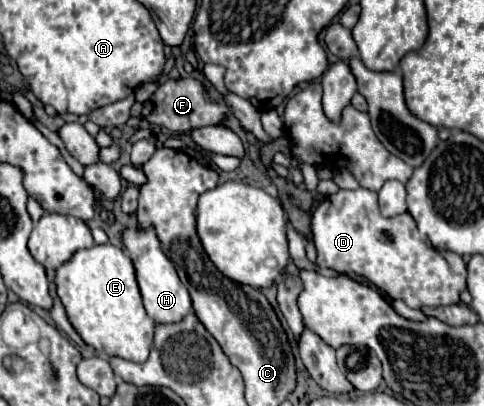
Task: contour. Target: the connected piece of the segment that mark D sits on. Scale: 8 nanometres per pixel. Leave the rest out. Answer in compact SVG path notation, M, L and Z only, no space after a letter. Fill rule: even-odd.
M358 188L358 190L338 190L336 194L330 194L326 200L318 204L318 208L312 214L312 240L316 244L318 256L316 266L318 268L332 268L342 274L358 274L376 284L382 292L386 292L392 300L400 298L412 308L422 306L450 306L460 302L460 292L466 288L466 264L458 254L452 252L440 252L436 250L420 232L416 230L416 222L408 212L384 218L378 210L376 192Z

